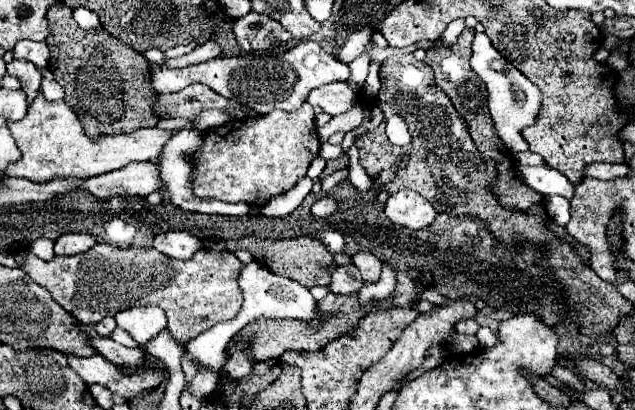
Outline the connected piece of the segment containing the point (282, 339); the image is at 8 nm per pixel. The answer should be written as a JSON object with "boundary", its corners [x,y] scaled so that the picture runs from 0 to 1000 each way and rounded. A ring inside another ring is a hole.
{"boundary":[[[520,712],[501,741],[504,741],[504,756],[513,766],[513,776],[510,780],[494,780],[491,790],[469,785],[469,780],[403,780],[403,785],[391,790],[387,800],[381,800],[378,820],[391,820],[391,829],[397,829],[397,878],[438,873],[454,849],[457,854],[501,854],[501,849],[510,849],[523,829],[551,815],[551,805],[557,810],[561,795],[564,795],[564,780],[573,776],[576,761],[583,766],[583,761],[595,761],[595,756],[627,751],[620,741],[620,717],[614,717],[611,727],[605,727],[598,737],[586,737],[576,751],[573,741],[564,737],[564,712],[557,712],[554,722],[532,722],[532,717]]]}

